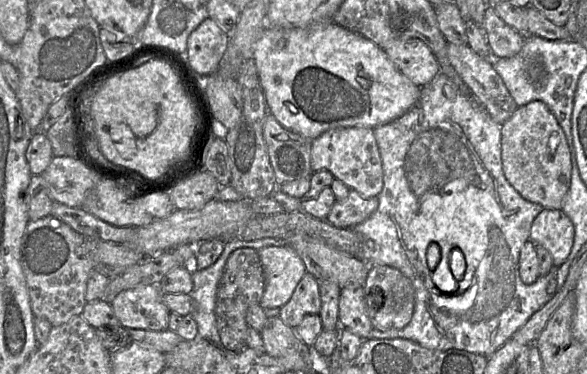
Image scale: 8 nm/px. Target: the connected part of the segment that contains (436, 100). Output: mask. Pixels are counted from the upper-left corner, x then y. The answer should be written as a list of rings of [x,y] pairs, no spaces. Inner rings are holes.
[[[440,72],[429,83],[421,87],[419,99],[413,107],[400,117],[373,129],[382,160],[383,188],[377,196],[379,202],[377,209],[366,220],[352,229],[361,237],[361,261],[369,266],[385,265],[399,270],[412,282],[415,291],[415,306],[412,319],[407,326],[402,329],[390,329],[387,331],[373,328],[368,339],[401,338],[414,341],[427,349],[439,351],[457,349],[490,357],[552,297],[547,293],[548,277],[542,279],[539,276],[532,284],[525,284],[520,277],[519,256],[521,248],[525,242],[530,240],[532,223],[544,208],[540,204],[525,200],[507,181],[501,160],[501,126],[491,118],[486,109],[472,95],[472,92],[471,95],[464,95],[452,80]],[[432,242],[437,243],[441,249],[441,259],[434,271],[439,268],[442,260],[446,260],[454,248],[460,249],[465,256],[466,271],[463,279],[458,281],[458,288],[455,294],[441,292],[432,281],[431,273],[434,273],[434,271],[429,270],[426,258],[428,246]]]

